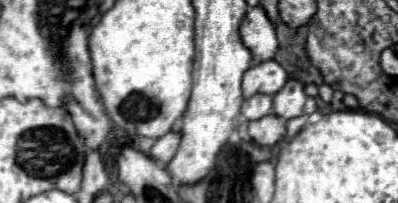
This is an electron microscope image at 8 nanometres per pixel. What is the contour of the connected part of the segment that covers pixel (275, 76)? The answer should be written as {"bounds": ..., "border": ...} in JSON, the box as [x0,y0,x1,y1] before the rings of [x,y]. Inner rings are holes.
{"bounds":[242,60,286,100],"border":[[[270,60],[270,62],[262,62],[256,66],[250,66],[250,70],[246,70],[244,80],[242,80],[242,92],[244,92],[244,100],[254,96],[254,94],[276,94],[284,84],[286,84],[286,70],[282,70],[282,66],[278,66],[278,62]]]}

